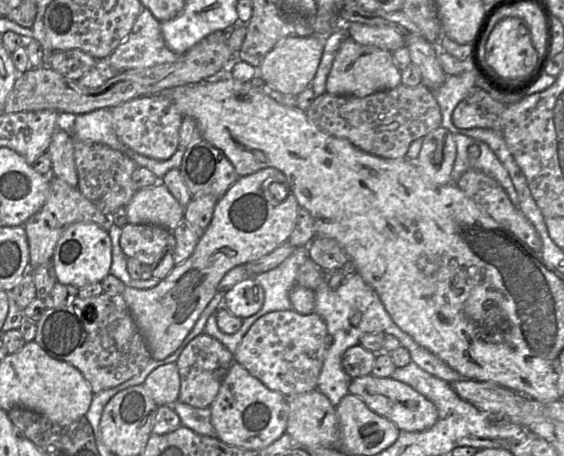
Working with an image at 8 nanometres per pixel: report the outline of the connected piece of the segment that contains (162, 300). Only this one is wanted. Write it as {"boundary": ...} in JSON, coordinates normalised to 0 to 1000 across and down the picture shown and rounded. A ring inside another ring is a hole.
{"boundary":[[[475,366],[424,388],[387,436],[376,480],[335,566],[270,632],[222,629],[216,651],[270,789],[289,789],[316,765],[408,590],[456,570],[512,529],[532,456],[496,373]]]}

